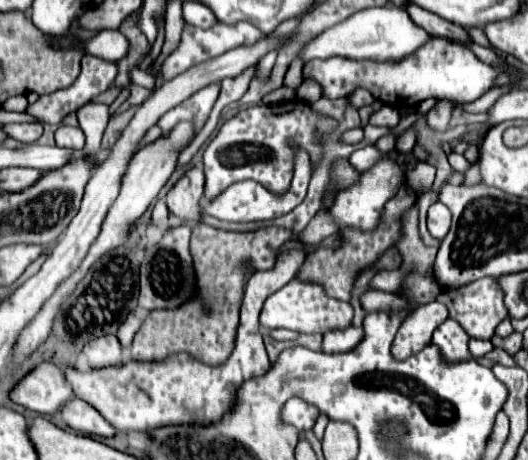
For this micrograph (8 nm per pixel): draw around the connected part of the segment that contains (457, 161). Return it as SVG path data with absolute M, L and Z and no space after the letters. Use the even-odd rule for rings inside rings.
M450 152L450 154L448 154L448 162L450 162L450 166L452 166L456 172L460 172L460 174L464 174L464 172L472 166L462 154L456 154L456 152Z

